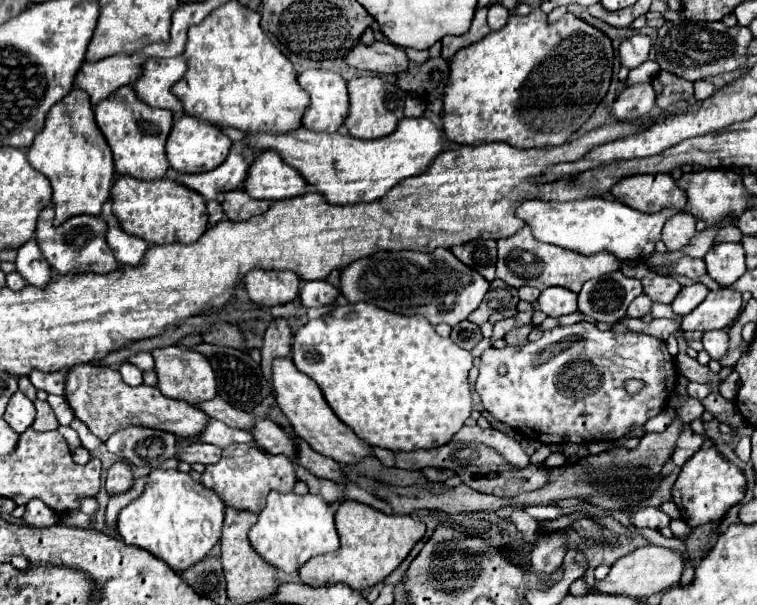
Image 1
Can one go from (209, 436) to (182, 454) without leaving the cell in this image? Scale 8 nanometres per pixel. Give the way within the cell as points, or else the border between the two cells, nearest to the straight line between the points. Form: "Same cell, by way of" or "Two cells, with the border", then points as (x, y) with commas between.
Two cells, with the border (177, 449), (183, 449), (184, 447), (191, 445), (192, 443), (200, 442), (216, 445), (216, 447), (220, 447), (220, 449), (223, 450)

